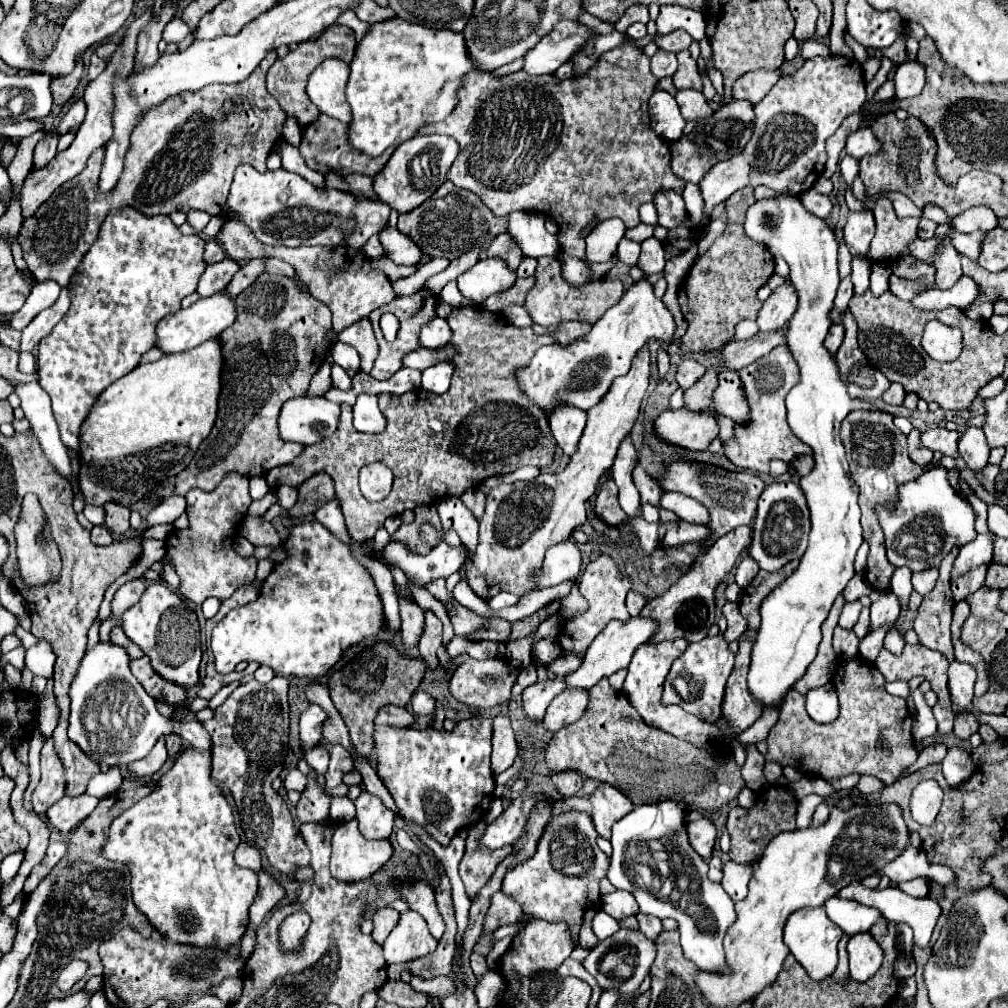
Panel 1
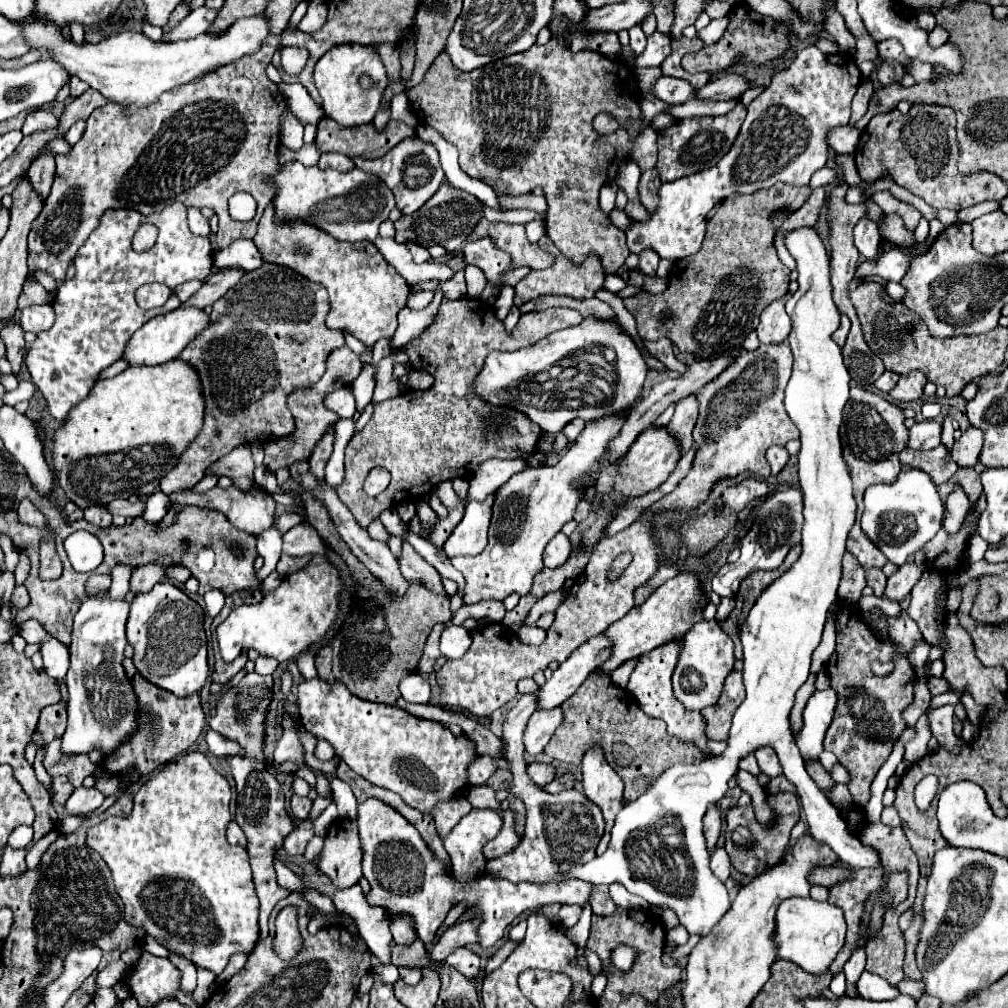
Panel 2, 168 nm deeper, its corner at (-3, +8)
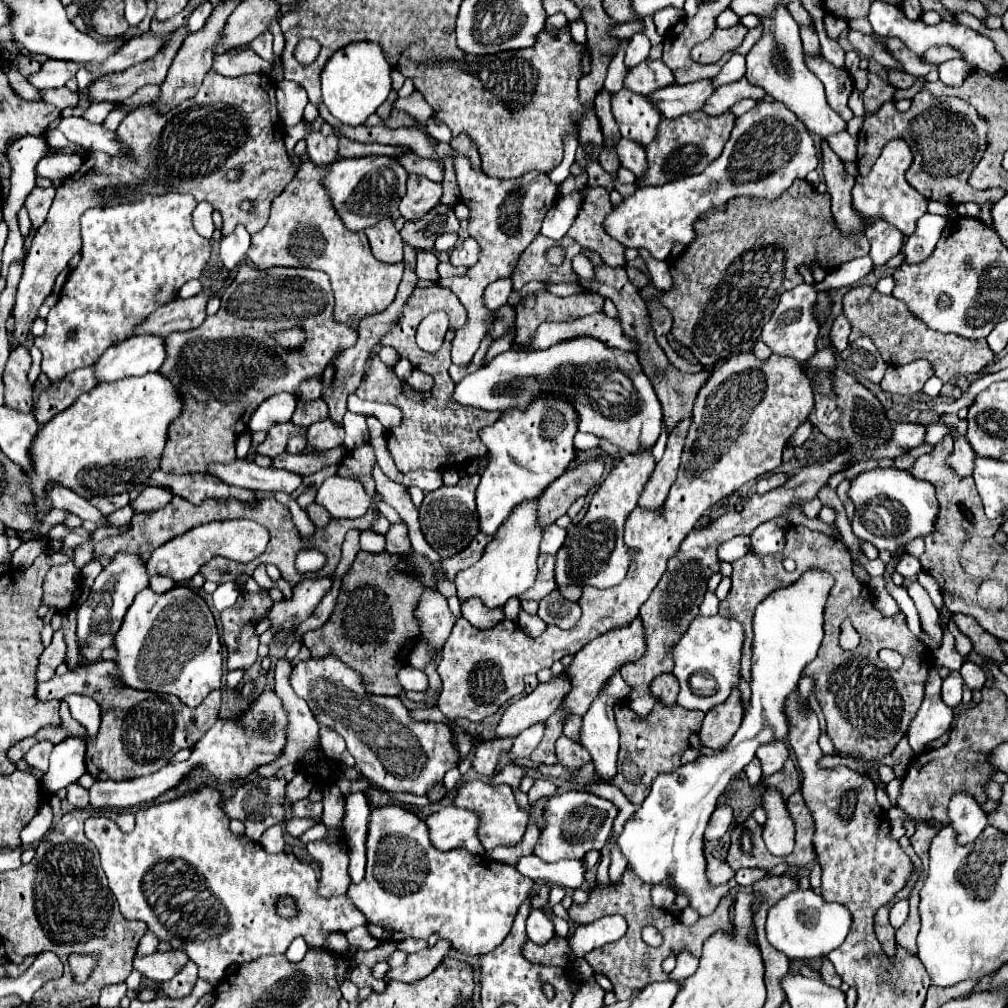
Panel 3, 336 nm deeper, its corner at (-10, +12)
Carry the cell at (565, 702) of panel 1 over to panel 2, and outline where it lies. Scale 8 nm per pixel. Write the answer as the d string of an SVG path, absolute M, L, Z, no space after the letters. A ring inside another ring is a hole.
M552 708L552 710L536 710L526 726L524 732L524 748L528 754L536 756L544 750L544 746L548 744L548 740L552 738L554 730L560 726L562 722L562 710L560 708Z

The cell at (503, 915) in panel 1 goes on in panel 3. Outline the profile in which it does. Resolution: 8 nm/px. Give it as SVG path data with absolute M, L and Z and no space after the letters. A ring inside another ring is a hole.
M439 940L431 948L409 954L405 966L389 968L387 978L389 980L403 980L403 982L421 980L421 978L429 976L429 972L433 972L449 952L451 952L451 942L449 940Z

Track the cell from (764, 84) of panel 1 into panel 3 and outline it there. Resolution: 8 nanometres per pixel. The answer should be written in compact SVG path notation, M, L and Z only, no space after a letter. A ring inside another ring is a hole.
M699 80L691 84L671 84L669 88L661 88L649 96L657 100L657 108L665 112L665 118L675 118L681 114L691 114L703 110L705 102L717 88L711 80Z

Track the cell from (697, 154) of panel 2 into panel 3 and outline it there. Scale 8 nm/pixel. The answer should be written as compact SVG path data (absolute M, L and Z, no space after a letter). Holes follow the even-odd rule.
M731 110L723 112L721 116L709 116L705 112L693 112L683 114L671 120L661 120L661 132L657 134L657 140L645 148L647 160L649 160L649 172L637 180L639 186L659 186L667 184L691 174L699 174L717 160L729 140L729 134L735 126L735 114Z

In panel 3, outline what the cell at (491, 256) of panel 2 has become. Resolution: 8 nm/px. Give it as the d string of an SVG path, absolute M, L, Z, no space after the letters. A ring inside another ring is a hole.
M467 238L467 240L461 242L461 246L451 250L451 264L453 266L467 266L469 268L469 266L477 264L479 254L481 254L481 246L477 244L477 240Z

